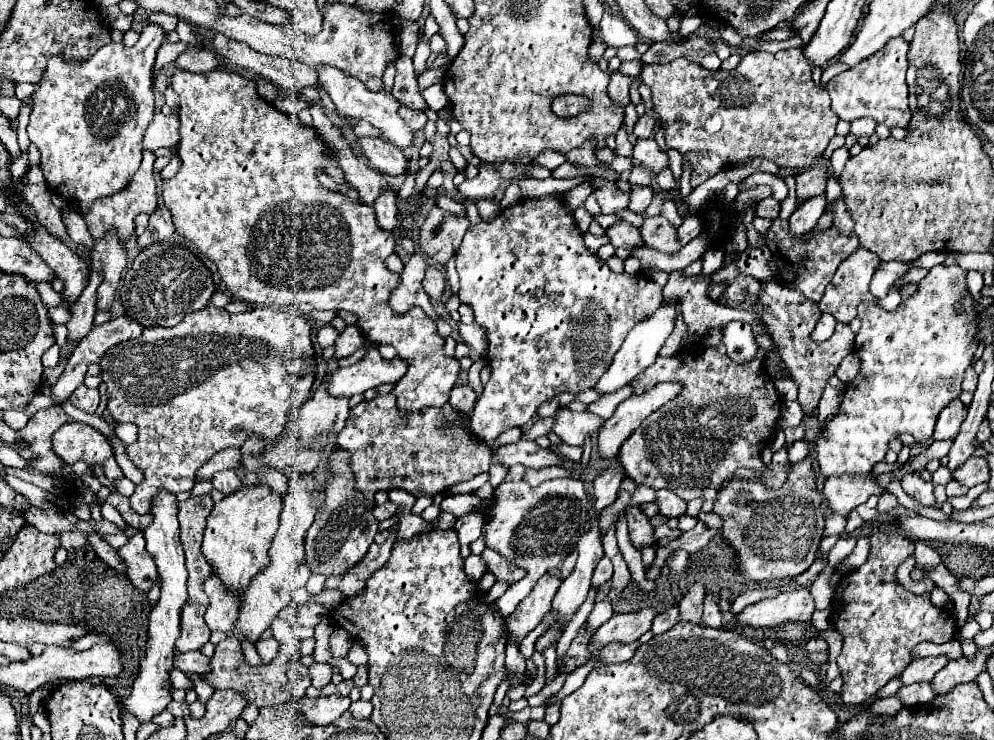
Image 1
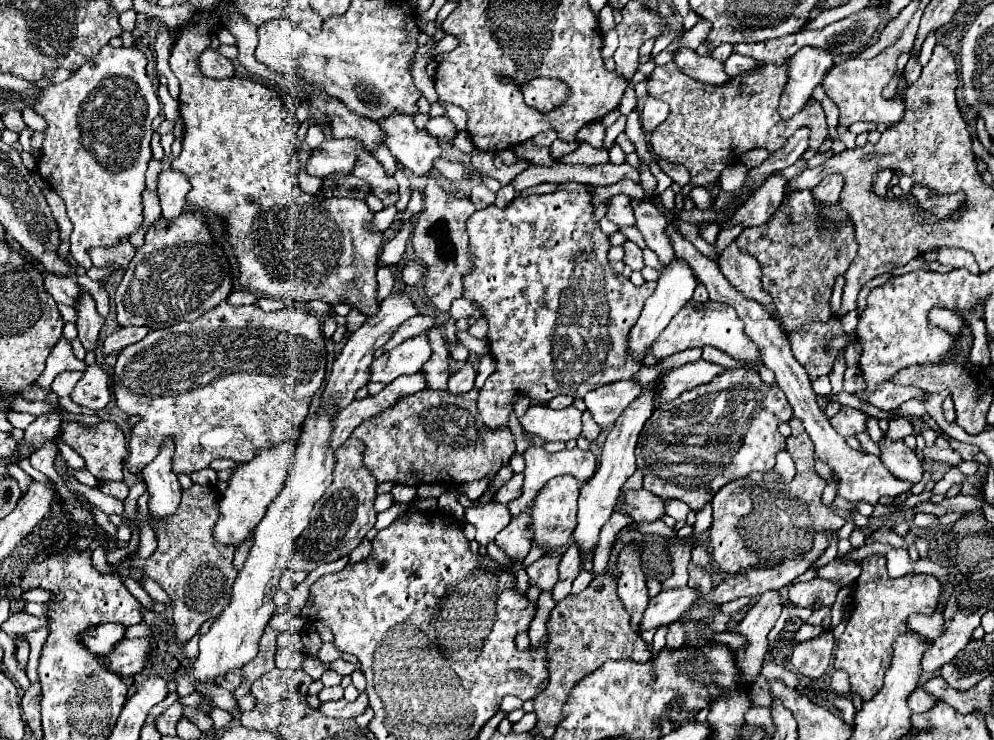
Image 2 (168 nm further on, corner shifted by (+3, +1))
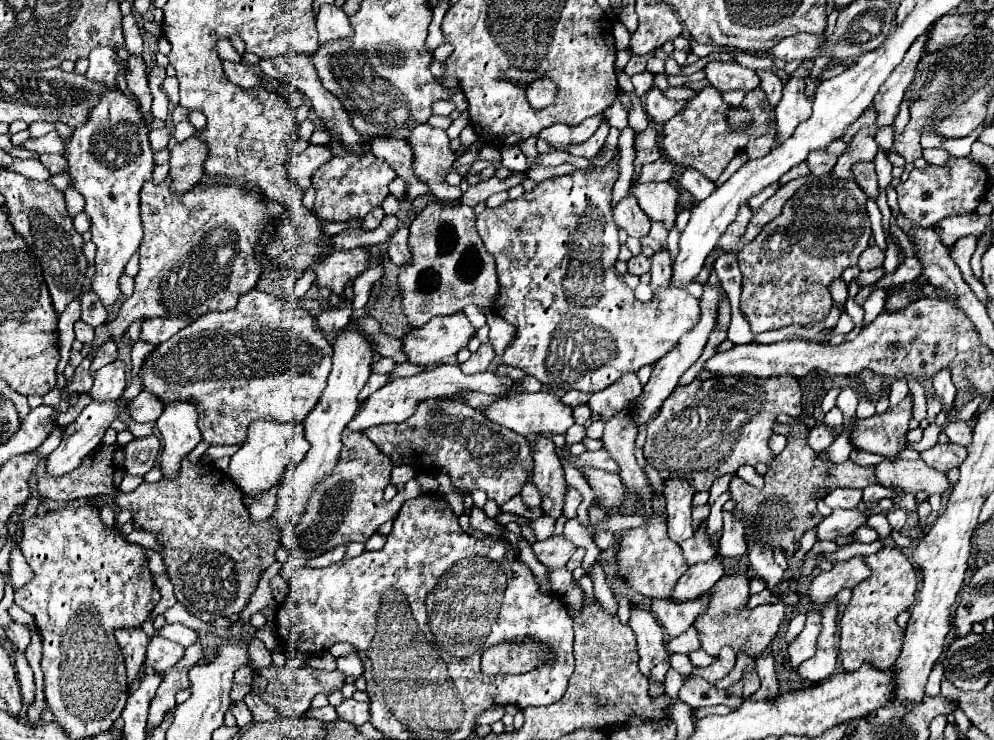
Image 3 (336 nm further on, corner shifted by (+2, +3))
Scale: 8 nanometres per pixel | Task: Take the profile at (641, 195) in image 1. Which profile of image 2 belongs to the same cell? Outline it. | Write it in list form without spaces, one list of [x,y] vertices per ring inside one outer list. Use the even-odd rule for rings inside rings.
[[[631,199],[631,207],[635,211],[635,227],[643,233],[647,247],[659,255],[661,263],[671,263],[673,249],[669,237],[665,235],[667,215],[651,201],[635,203],[635,199]]]

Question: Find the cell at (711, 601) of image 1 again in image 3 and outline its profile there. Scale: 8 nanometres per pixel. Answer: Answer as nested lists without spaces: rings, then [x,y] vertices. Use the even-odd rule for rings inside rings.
[[[700,521],[698,527],[694,529],[694,535],[680,543],[688,565],[694,565],[696,561],[708,561],[716,555],[716,549],[710,545],[706,533],[708,533],[706,531],[706,521]]]

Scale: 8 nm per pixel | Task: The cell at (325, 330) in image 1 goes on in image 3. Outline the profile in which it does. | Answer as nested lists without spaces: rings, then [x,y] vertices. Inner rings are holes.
[[[344,305],[344,307],[338,307],[338,309],[322,311],[322,313],[316,315],[318,329],[320,329],[322,333],[336,335],[340,329],[344,329],[344,327],[350,323],[352,313],[354,313],[354,309],[352,309],[350,305]]]

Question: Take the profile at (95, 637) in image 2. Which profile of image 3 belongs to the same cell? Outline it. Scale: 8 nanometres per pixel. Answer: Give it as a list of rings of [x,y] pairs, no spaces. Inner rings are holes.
[[[118,629],[116,639],[118,639],[118,645],[126,659],[128,685],[132,685],[136,677],[140,679],[144,675],[142,665],[146,659],[146,641],[150,641],[150,639],[142,629]]]

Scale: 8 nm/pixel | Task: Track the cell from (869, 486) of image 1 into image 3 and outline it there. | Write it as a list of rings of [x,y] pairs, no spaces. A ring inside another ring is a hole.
[[[922,459],[916,461],[884,461],[876,465],[878,481],[892,489],[898,487],[904,493],[916,495],[918,491],[926,491],[930,495],[944,495],[950,489],[946,473],[936,471],[934,467],[926,465]]]

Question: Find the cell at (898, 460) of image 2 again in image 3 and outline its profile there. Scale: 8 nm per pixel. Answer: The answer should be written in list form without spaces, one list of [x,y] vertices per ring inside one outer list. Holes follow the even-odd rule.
[[[908,393],[896,407],[868,419],[854,419],[850,441],[856,449],[894,457],[904,449],[908,421],[912,417],[912,395]]]

